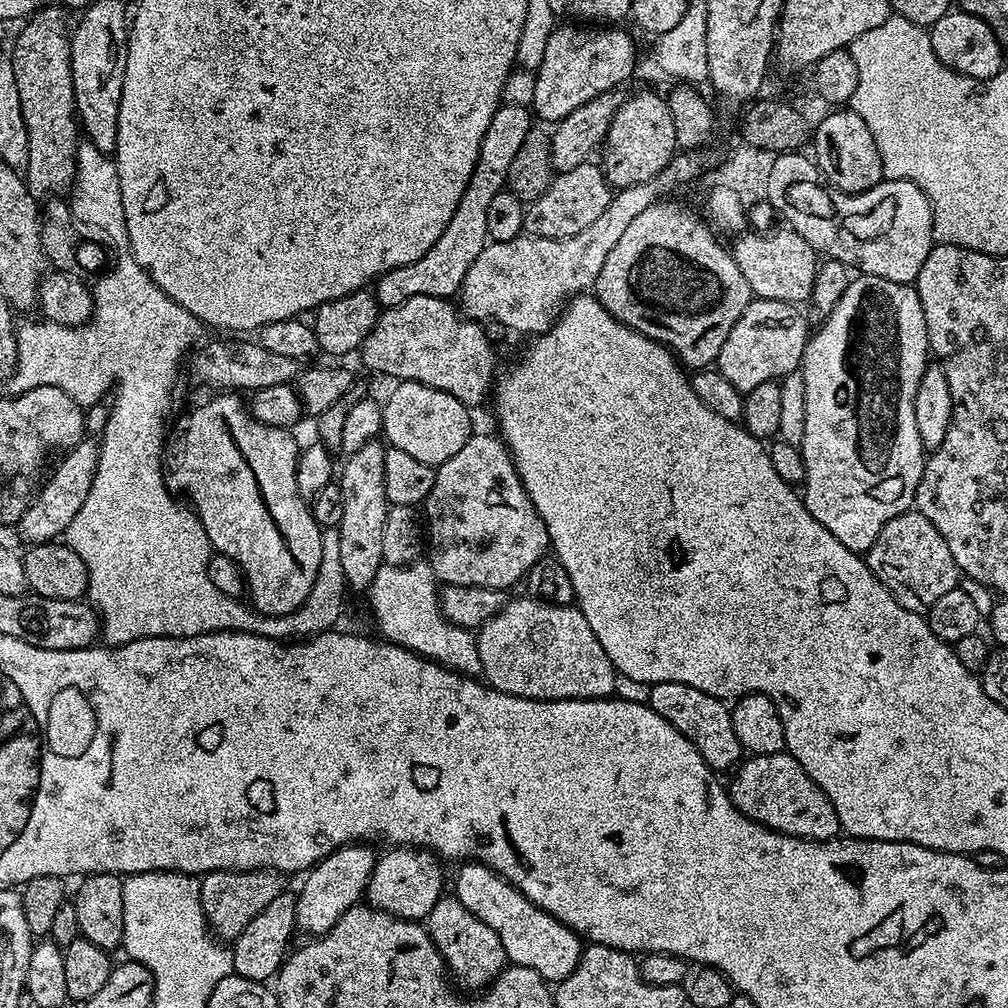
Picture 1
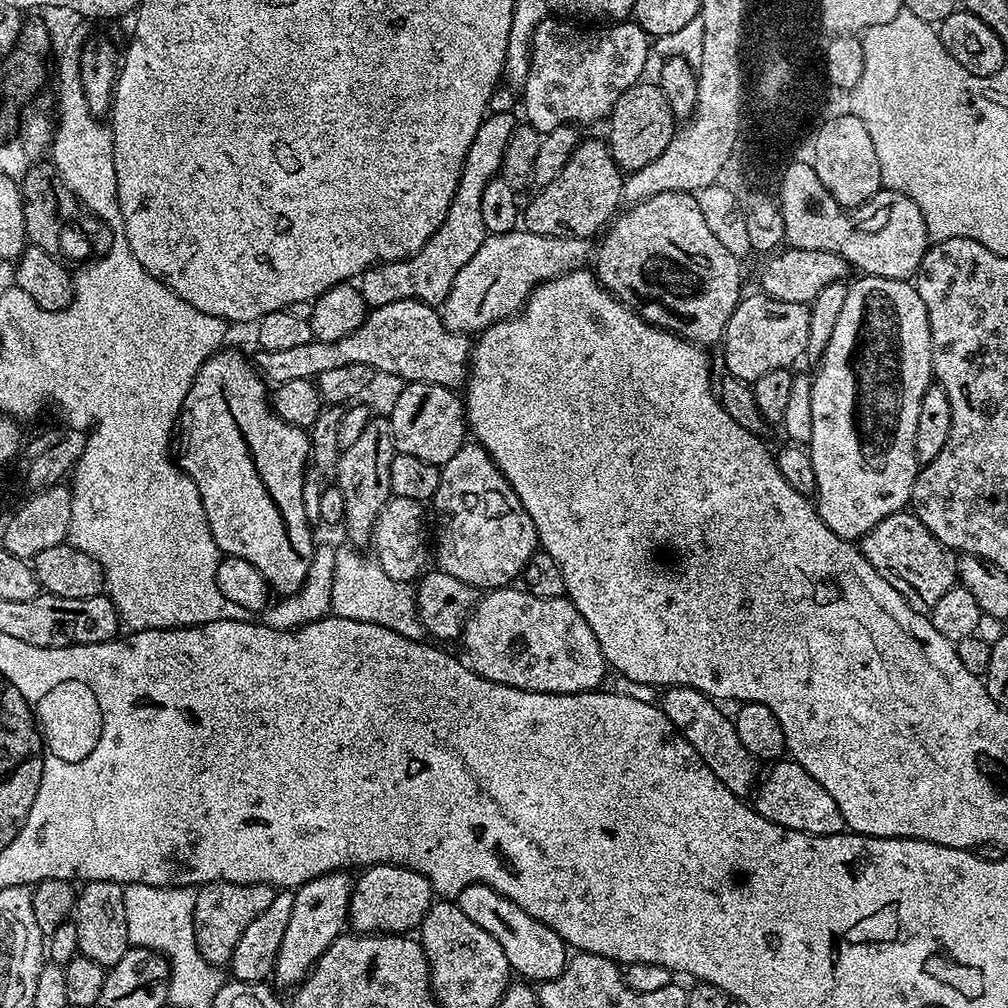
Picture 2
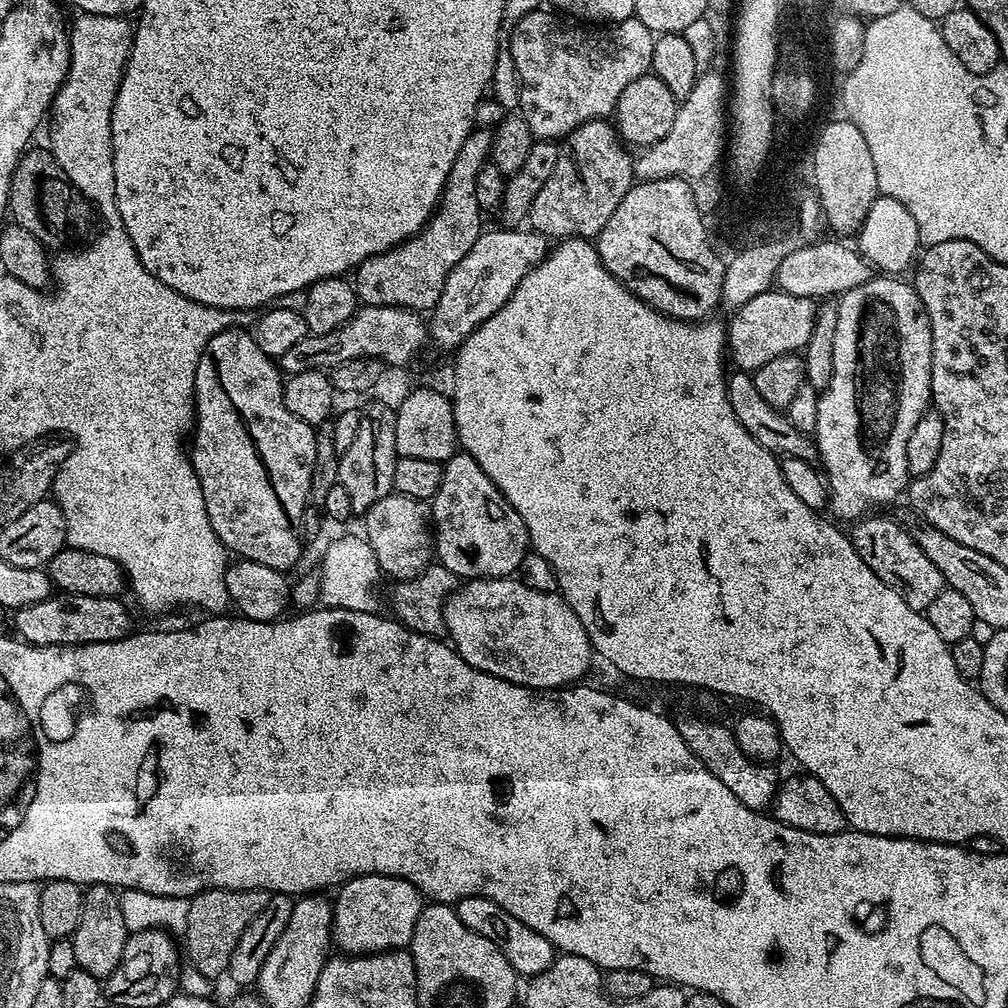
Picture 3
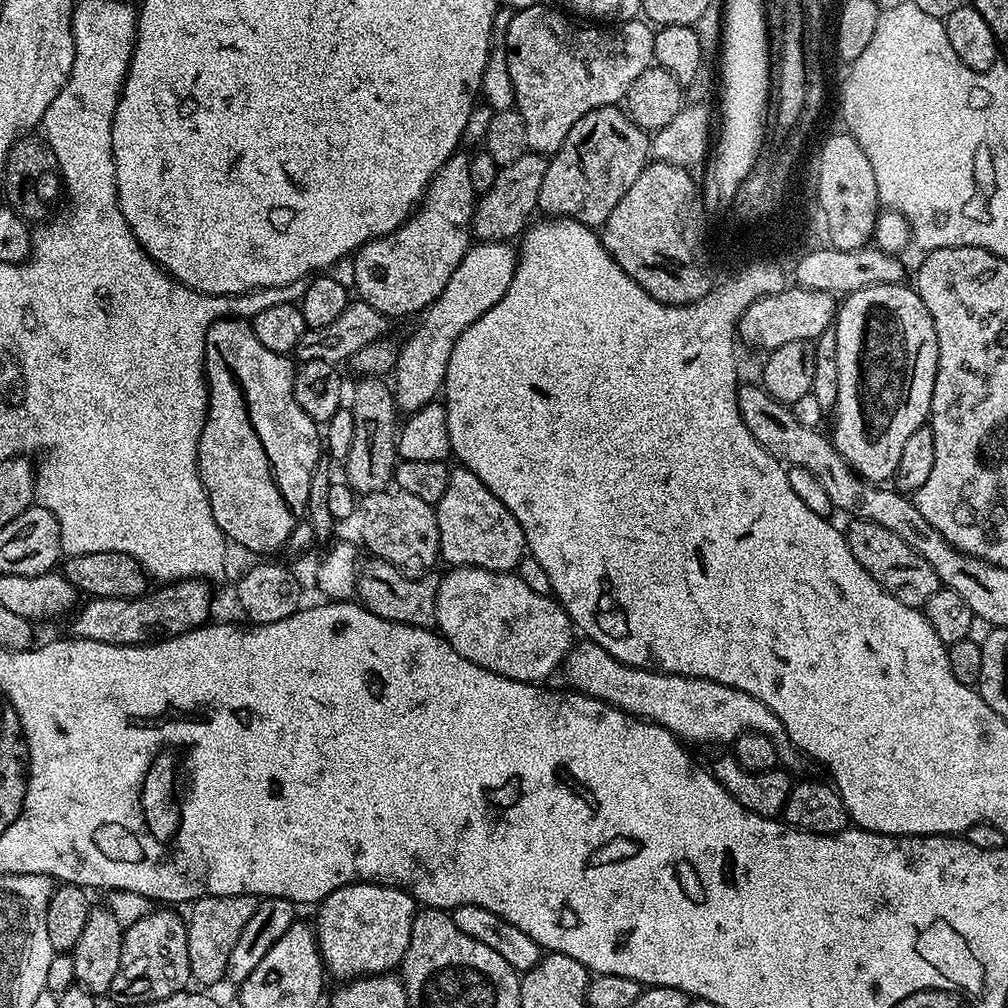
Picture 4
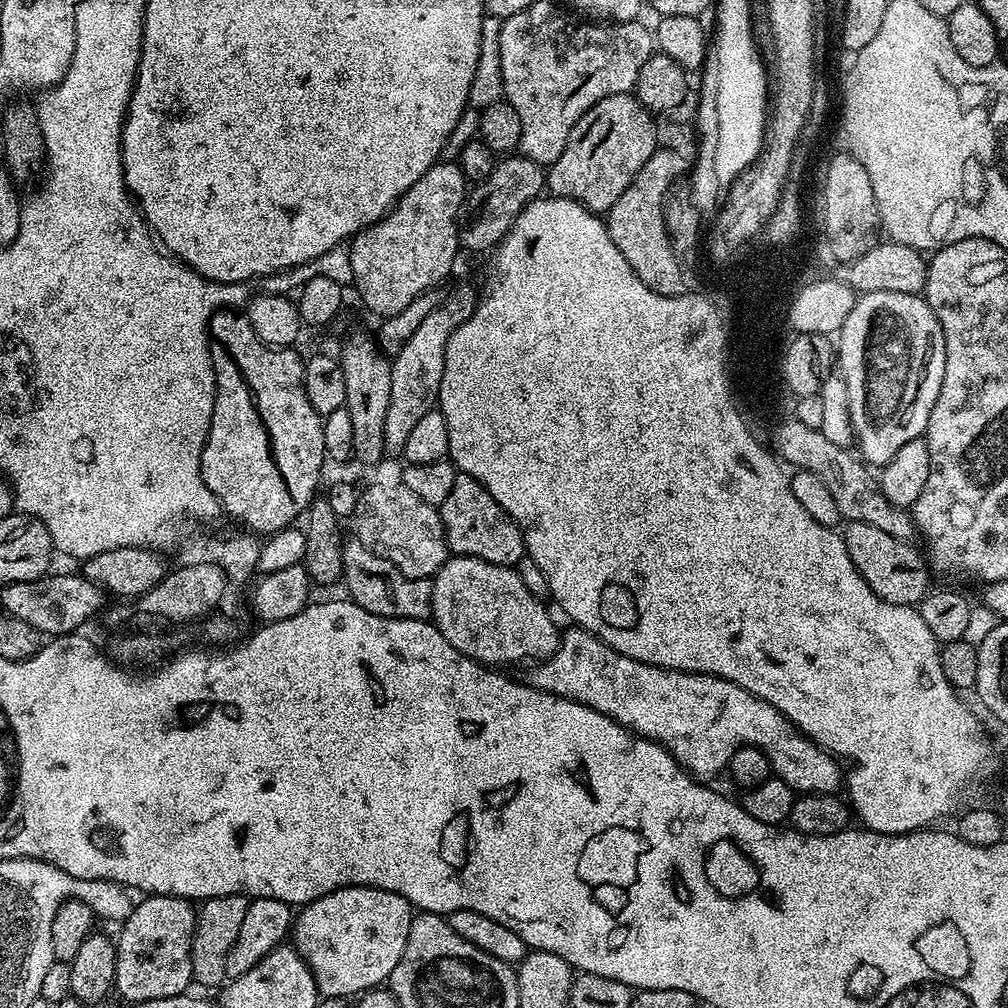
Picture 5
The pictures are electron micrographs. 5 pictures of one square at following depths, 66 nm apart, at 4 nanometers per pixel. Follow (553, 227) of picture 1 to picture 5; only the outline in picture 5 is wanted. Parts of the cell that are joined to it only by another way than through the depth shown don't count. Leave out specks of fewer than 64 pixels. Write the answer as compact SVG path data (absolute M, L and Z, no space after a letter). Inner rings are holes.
M623 92L614 94L610 98L602 98L570 130L570 138L566 138L566 146L562 146L562 154L550 165L546 172L546 188L553 196L565 196L582 206L586 206L590 211L597 214L607 214L622 198L622 190L630 186L632 177L642 166L646 166L646 158L654 154L658 147L656 141L656 124L653 113L641 106L635 95Z

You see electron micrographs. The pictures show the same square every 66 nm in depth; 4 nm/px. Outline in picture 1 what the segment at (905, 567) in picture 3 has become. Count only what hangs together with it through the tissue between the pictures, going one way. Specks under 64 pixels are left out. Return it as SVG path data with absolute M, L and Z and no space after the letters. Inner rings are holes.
M915 510L890 518L890 522L882 526L882 534L878 534L874 546L870 546L866 559L868 568L880 583L885 584L900 605L911 612L923 613L934 602L938 602L942 594L957 588L962 580L954 554L950 554L950 546L946 546L946 538L934 530L930 518Z

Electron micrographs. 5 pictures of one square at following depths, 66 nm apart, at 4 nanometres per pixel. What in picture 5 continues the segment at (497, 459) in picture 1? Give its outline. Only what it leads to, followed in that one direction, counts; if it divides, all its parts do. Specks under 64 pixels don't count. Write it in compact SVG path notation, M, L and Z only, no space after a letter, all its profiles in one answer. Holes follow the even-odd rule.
M463 474L457 475L446 502L440 504L438 511L449 553L473 556L486 562L509 566L519 565L520 561L525 559L524 535L520 532L520 527L505 514L502 506L498 506L498 502L494 502L494 498L474 478Z

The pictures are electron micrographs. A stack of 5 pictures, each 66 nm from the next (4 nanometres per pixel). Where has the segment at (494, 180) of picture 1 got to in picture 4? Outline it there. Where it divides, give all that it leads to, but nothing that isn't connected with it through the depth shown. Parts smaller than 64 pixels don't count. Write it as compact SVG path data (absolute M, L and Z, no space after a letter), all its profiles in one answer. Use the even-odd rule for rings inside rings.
M457 154L452 156L446 163L439 168L434 174L434 178L428 183L428 188L424 191L424 196L417 204L415 212L408 217L408 220L402 226L398 226L398 230L394 230L390 234L386 234L377 240L371 240L369 244L364 244L354 254L352 265L354 266L354 292L359 299L364 300L374 310L378 310L381 316L395 318L395 316L412 316L423 313L424 309L429 308L438 298L438 294L442 294L442 290L446 290L446 282L450 282L450 274L454 274L454 270L458 266L458 262L462 262L462 258L468 252L470 247L470 233L472 231L472 211L476 208L478 193L474 190L474 186L470 186L470 159L467 155Z

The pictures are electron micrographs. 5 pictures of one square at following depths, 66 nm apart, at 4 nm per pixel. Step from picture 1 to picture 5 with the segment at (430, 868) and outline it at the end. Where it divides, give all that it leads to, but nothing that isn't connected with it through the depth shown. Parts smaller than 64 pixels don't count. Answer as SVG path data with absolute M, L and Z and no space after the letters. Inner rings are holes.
M339 888L303 905L295 913L290 940L301 958L308 963L321 997L356 998L383 985L391 977L394 966L398 966L398 958L402 958L402 950L406 950L406 938L410 934L413 915L411 902L390 890Z

